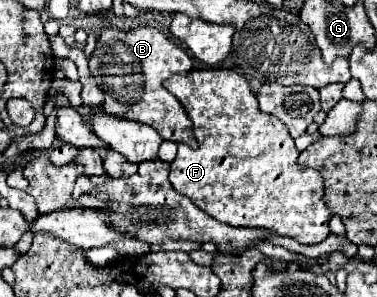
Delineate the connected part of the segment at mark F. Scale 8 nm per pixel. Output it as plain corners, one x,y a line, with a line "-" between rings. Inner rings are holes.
192,69
190,73
172,75
164,81
164,87
184,105
198,141
198,149
178,145
178,155
170,163
170,183
178,193
190,197
210,217
234,227
266,227
278,235
294,237
304,245
316,245
328,237
332,211
322,201
322,177
312,169
298,169
296,159
300,153
286,125
258,109
258,97
240,73
234,69

